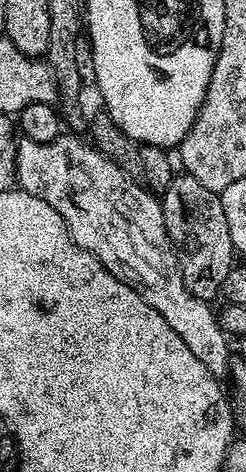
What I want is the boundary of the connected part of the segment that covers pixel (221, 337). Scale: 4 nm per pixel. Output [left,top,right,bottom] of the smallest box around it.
[16,135,230,379]

